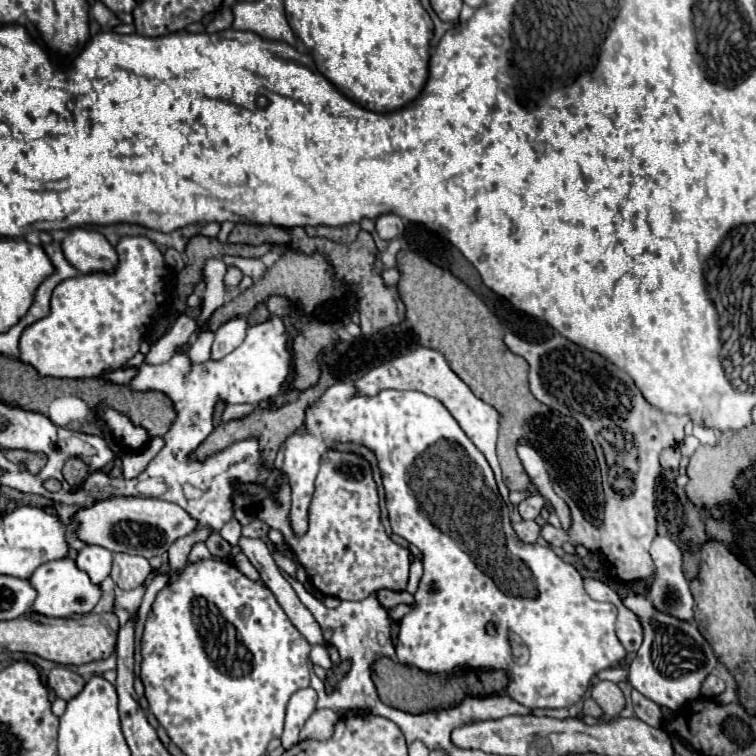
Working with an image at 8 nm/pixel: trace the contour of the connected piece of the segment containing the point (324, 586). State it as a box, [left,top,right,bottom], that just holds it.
[257,451,409,599]

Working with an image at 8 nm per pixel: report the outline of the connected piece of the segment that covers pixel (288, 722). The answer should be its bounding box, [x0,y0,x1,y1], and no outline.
[281,687,317,749]

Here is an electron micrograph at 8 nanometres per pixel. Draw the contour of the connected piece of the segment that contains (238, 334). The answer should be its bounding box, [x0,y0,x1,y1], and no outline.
[211,317,247,361]

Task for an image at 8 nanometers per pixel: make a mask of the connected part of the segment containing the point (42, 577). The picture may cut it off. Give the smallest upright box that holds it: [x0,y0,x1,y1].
[29,559,99,617]

